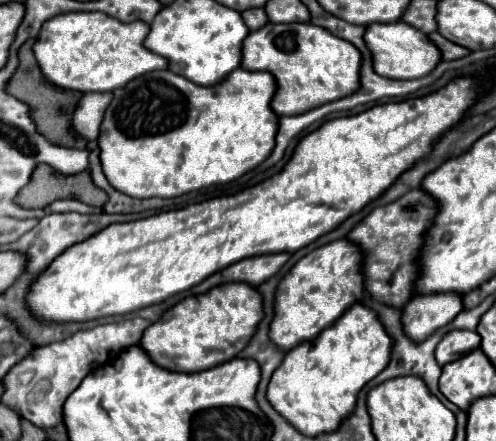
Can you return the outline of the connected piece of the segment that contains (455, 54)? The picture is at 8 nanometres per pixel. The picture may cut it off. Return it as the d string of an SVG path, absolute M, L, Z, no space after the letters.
M430 32L430 34L428 34L428 38L438 46L440 54L442 54L442 60L458 60L458 58L462 58L462 56L466 56L466 54L468 54L468 50L466 50L466 48L462 48L462 46L458 46L458 44L448 42L448 40L446 40L444 36L440 36L438 32Z

